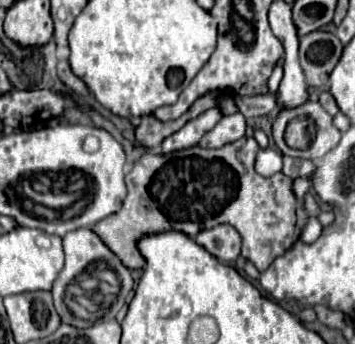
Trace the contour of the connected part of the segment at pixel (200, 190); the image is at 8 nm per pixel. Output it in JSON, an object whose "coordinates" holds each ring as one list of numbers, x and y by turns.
{"coordinates":[[242,137,230,145,220,149,202,149,198,145,174,151,168,155,144,153,126,175,128,195,118,213,102,219,92,229,100,235,100,239,122,259,128,269,142,269,146,259,138,249,138,241,146,235,156,235,164,231,180,231,188,237,196,237,202,229,212,229,216,225,228,223,242,237,242,257,252,261,258,271,266,271,274,257,280,257,290,249,298,239,298,207,300,201,294,195,294,181,284,173,276,173,272,177,260,177,254,171,254,157,258,151,258,143,254,137]]}

